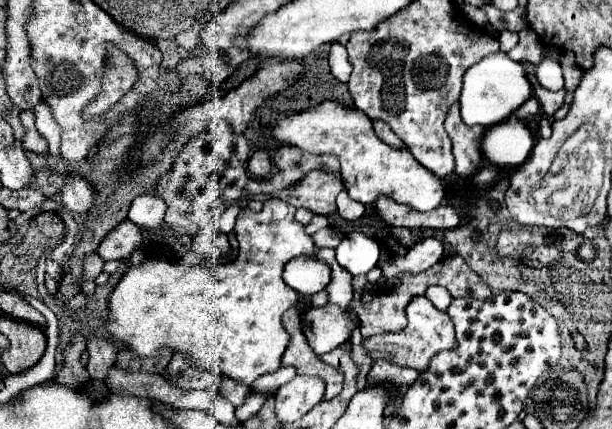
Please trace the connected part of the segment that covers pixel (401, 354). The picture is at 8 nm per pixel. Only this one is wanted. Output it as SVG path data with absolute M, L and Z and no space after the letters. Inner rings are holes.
M424 295L412 297L412 301L406 307L406 319L408 319L408 325L400 333L380 333L380 335L364 339L362 347L364 347L366 355L372 359L372 353L382 353L384 361L388 361L392 365L422 371L428 365L432 355L456 347L452 319L444 311L436 311L432 301L428 301Z

